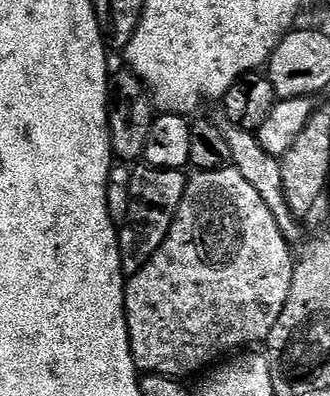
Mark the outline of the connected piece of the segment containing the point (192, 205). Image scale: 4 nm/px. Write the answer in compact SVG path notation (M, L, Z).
M230 165L218 167L215 171L196 170L194 174L195 176L192 174L187 180L187 188L181 197L181 205L177 209L167 240L157 249L157 253L153 253L153 257L149 257L145 266L136 275L130 276L125 283L123 296L127 310L131 352L135 358L136 368L143 373L172 377L195 374L198 376L204 369L218 364L224 357L250 348L247 347L250 343L262 344L270 337L271 330L277 325L277 317L281 317L281 309L285 309L285 301L289 297L289 285L293 281L296 265L296 260L291 259L293 247L281 233L273 213L269 213L269 205L261 201L261 193L257 193L257 189L253 189L253 185L249 185L249 181L241 177L239 170Z

